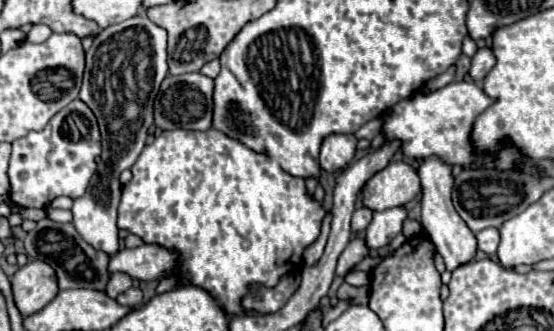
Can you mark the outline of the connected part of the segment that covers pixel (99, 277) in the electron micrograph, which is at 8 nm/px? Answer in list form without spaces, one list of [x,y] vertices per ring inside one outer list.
[[[50,219],[38,221],[38,227],[30,231],[24,239],[26,255],[32,259],[42,259],[50,263],[56,269],[58,285],[60,289],[96,289],[106,291],[106,285],[110,281],[108,271],[108,255],[104,251],[96,251],[90,247],[74,229],[72,223],[54,223]]]

